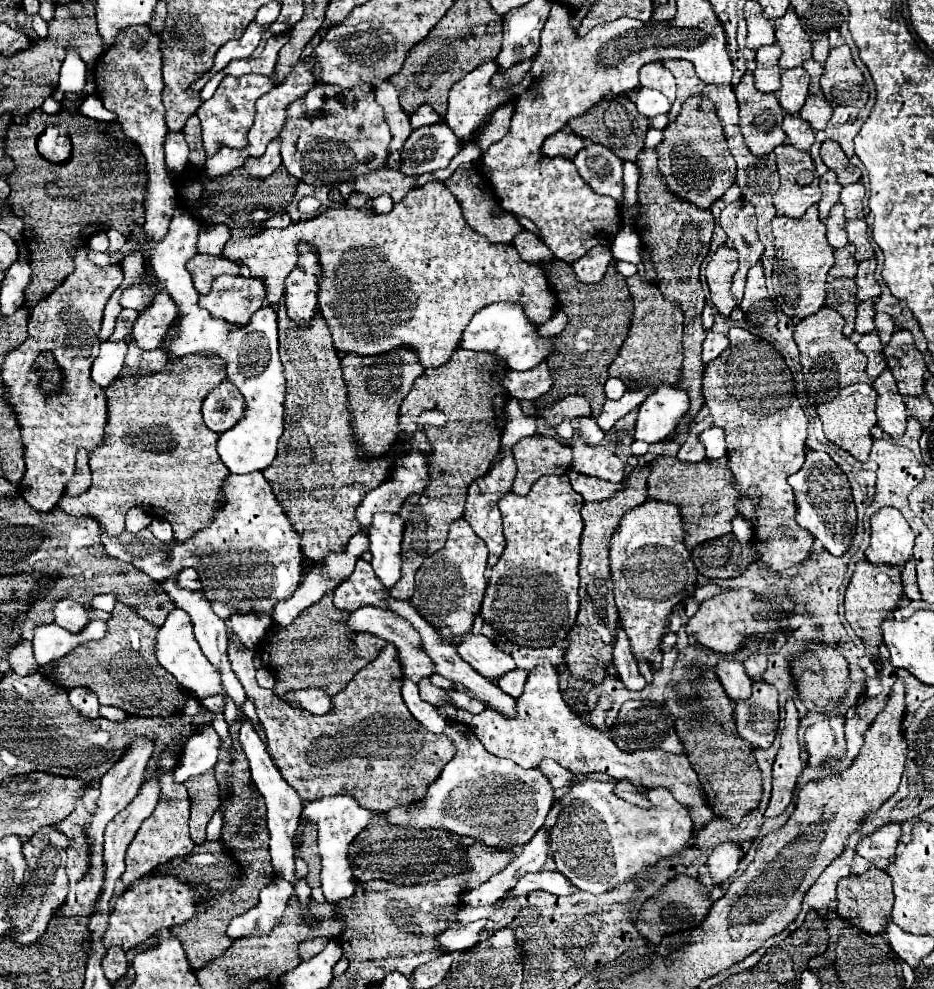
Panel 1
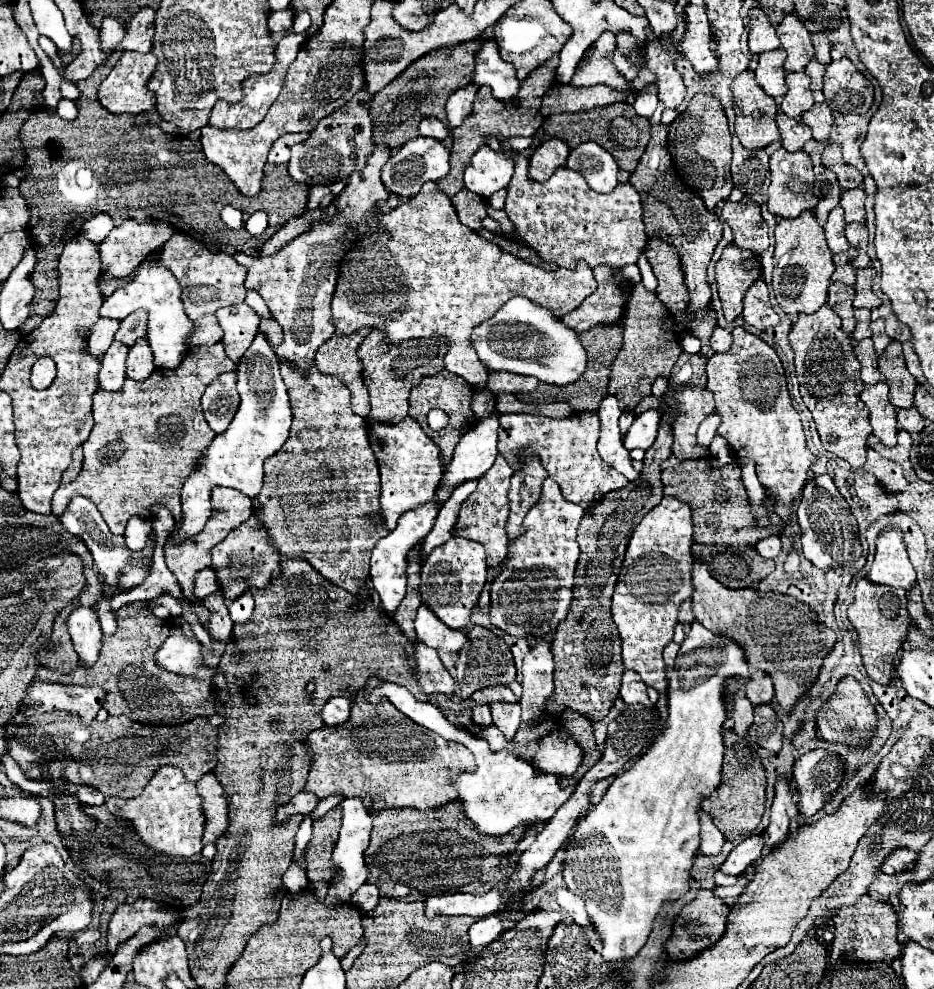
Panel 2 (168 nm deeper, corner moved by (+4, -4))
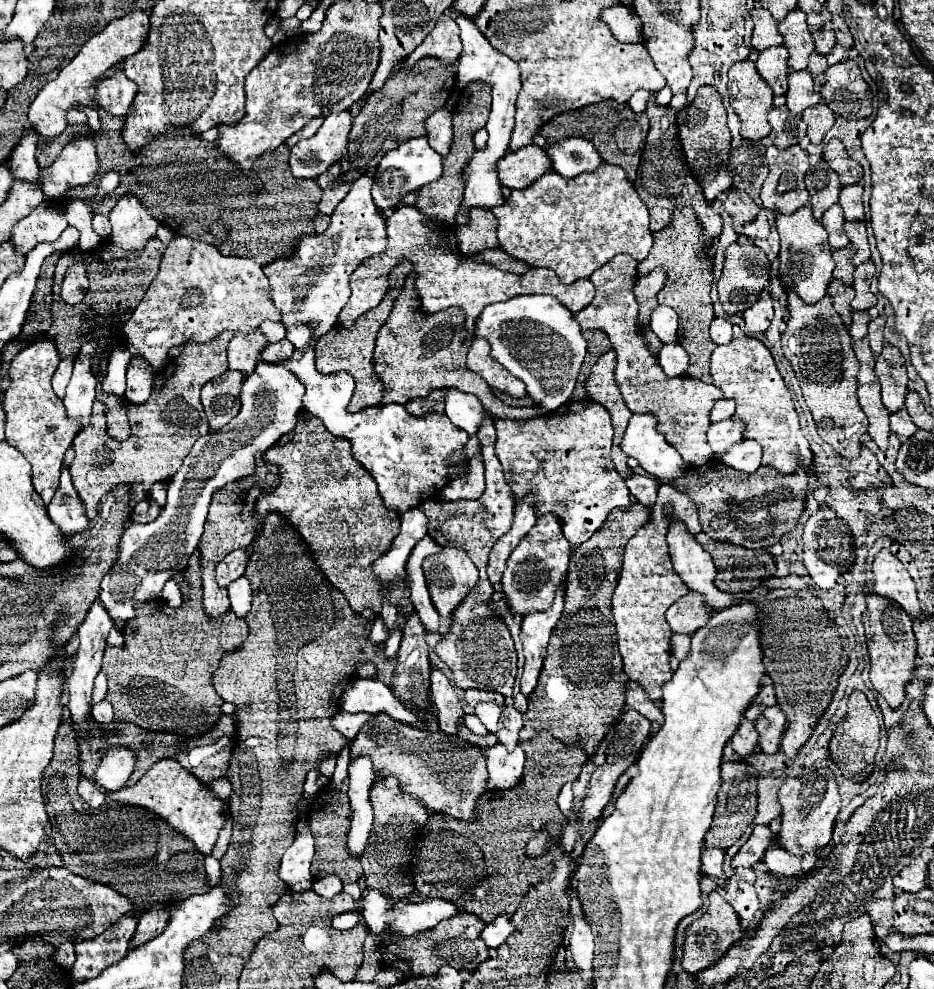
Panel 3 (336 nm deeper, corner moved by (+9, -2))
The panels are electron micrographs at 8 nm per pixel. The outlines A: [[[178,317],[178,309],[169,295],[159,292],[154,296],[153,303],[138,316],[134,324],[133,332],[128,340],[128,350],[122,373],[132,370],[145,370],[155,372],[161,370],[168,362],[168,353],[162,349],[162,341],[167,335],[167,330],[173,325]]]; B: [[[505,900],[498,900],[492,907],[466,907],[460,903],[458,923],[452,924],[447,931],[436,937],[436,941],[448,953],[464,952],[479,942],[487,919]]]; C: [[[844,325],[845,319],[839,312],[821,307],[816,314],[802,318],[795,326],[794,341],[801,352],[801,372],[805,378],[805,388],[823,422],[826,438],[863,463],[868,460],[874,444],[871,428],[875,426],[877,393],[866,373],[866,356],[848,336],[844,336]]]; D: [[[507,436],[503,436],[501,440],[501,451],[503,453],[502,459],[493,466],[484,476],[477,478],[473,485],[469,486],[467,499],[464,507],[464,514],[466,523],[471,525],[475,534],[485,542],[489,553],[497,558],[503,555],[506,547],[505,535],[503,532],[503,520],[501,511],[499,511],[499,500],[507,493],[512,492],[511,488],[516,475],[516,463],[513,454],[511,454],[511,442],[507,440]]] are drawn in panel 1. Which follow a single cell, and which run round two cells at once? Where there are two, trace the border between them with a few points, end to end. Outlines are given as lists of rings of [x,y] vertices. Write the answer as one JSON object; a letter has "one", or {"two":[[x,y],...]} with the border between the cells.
{"A":{"two":[[129,340],[146,350],[161,347]]},"B":{"two":[[486,919],[482,917],[475,921],[458,923]]},"C":"one","D":"one"}

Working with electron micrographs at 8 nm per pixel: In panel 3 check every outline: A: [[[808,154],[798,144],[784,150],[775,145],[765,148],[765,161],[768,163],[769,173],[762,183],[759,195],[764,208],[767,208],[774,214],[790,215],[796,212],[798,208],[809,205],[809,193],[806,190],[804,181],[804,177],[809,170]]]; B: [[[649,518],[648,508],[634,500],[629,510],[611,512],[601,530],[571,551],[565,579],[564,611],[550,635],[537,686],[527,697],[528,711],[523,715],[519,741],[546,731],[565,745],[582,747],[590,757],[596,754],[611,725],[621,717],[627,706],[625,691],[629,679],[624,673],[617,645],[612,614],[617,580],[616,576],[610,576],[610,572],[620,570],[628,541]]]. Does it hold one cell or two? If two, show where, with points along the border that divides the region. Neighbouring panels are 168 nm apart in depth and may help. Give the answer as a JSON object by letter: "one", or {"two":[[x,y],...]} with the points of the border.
{"A":"one","B":"one"}

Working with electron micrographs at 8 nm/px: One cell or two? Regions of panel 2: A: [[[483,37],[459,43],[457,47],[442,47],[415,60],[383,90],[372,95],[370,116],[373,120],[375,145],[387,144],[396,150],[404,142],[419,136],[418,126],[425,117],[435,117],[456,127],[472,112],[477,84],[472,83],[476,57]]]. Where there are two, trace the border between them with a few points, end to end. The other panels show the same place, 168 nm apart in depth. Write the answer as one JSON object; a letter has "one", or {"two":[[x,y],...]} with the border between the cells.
{"A":{"two":[[471,83],[469,82],[460,87],[446,100],[445,114],[447,123]]}}

